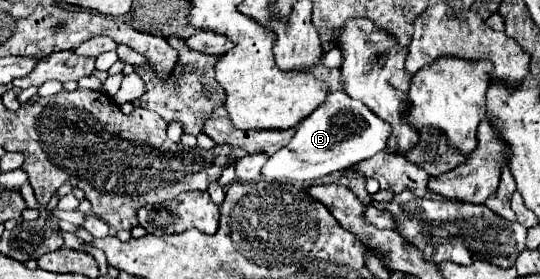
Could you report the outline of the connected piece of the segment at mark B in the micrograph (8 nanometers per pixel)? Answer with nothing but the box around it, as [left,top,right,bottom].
[262,91,390,181]

